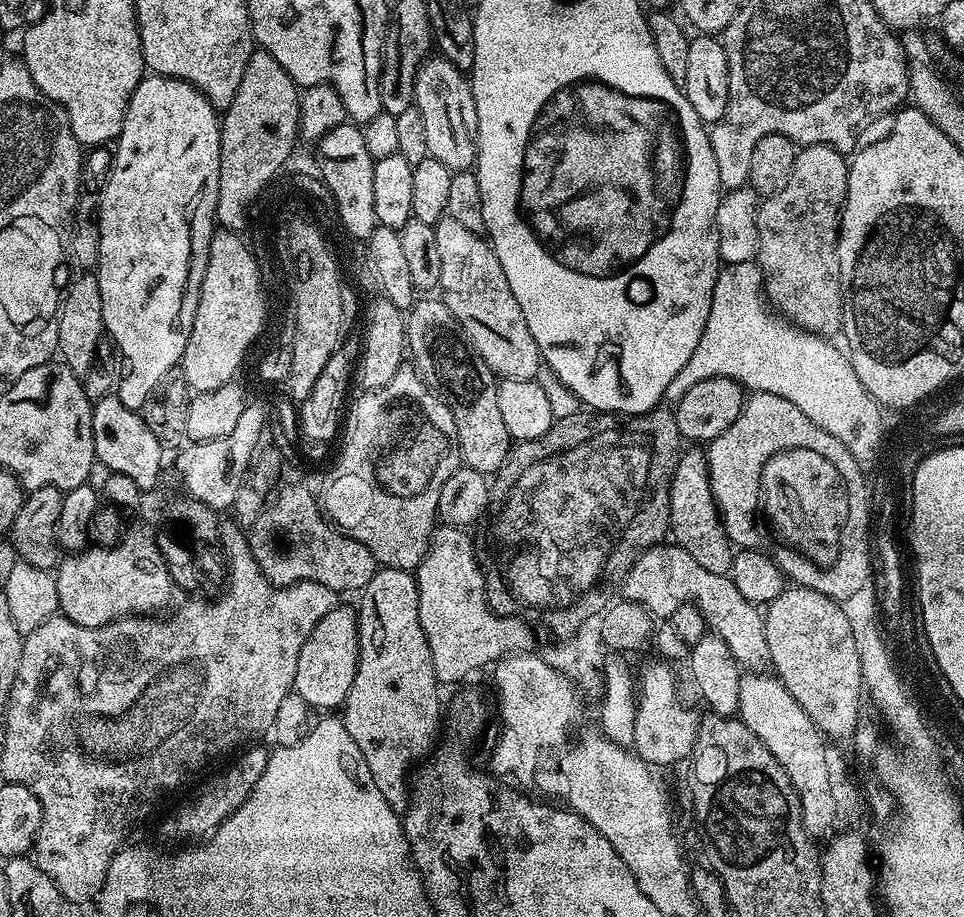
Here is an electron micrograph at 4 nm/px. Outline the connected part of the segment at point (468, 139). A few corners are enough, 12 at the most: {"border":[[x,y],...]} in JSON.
{"border":[[429,58],[416,75],[428,155],[451,172],[476,162],[469,77]]}

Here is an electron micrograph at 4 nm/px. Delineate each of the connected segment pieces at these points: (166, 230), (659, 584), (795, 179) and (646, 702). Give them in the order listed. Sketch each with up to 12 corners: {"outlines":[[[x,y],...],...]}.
{"outlines":[[[145,75],[98,192],[105,333],[141,408],[184,358],[217,109]],[[679,544],[645,550],[632,603],[671,618],[696,604],[741,669],[769,667],[764,613],[731,575]],[[797,151],[756,209],[762,292],[788,324],[832,338],[849,161]],[[664,670],[638,688],[632,748],[663,768],[691,755],[699,717]]]}

